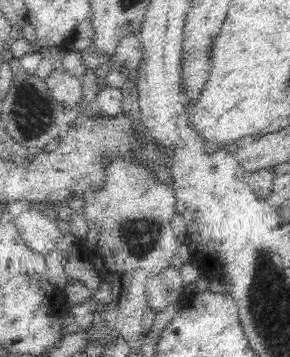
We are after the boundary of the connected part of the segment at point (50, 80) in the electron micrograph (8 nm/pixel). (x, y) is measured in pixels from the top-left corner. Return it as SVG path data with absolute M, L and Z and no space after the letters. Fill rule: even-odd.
M61 69L52 70L45 79L48 89L58 104L65 108L71 108L79 104L83 96L82 79L61 71Z

